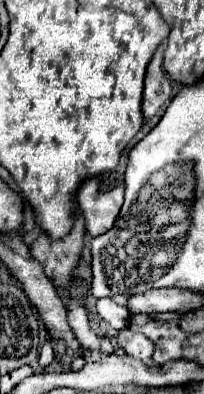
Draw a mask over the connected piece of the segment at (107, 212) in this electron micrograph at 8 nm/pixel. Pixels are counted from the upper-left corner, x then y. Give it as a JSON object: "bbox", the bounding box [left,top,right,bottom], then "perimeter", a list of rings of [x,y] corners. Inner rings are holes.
{"bbox":[76,172,124,236],"perimeter":[[[118,172],[86,178],[76,190],[76,204],[86,220],[86,234],[100,236],[112,228],[124,200],[124,180]]]}

